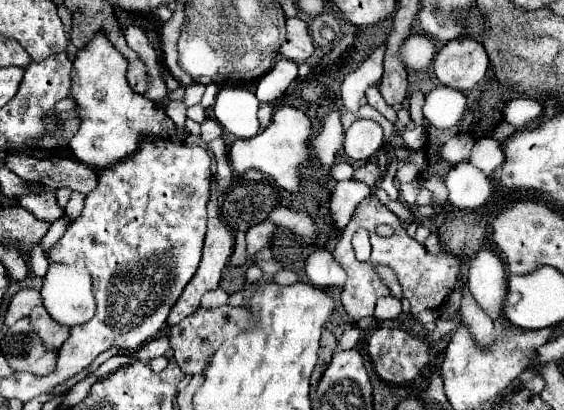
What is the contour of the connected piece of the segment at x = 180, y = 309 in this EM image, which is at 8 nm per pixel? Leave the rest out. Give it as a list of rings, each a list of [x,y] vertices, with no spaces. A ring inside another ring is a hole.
[[[213,183],[211,185],[211,199],[209,199],[209,205],[207,205],[207,235],[205,235],[205,243],[203,243],[203,257],[201,257],[201,263],[199,263],[199,269],[197,273],[193,275],[193,279],[187,283],[185,291],[181,293],[181,297],[177,299],[177,303],[173,305],[171,313],[169,313],[169,319],[167,323],[173,325],[173,323],[179,323],[183,321],[185,317],[189,317],[197,307],[199,307],[199,301],[201,297],[207,293],[207,291],[213,291],[219,287],[219,279],[221,279],[221,271],[223,267],[227,265],[231,253],[233,253],[233,235],[227,231],[227,227],[219,221],[219,215],[217,215],[219,207],[217,207],[217,185]]]

